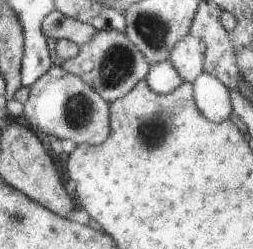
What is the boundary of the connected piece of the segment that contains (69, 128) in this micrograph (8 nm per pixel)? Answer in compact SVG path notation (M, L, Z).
M53 65L47 74L32 87L25 103L25 117L37 131L47 132L62 140L73 140L77 145L105 144L112 136L112 105L96 87L81 76Z

